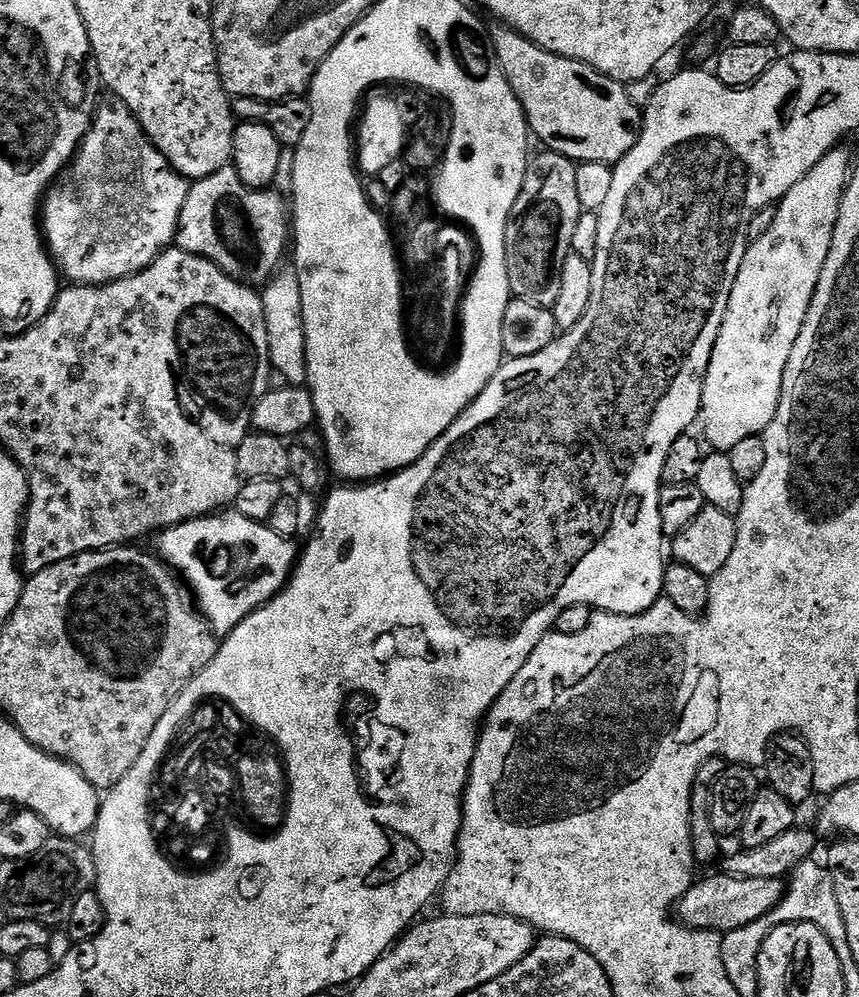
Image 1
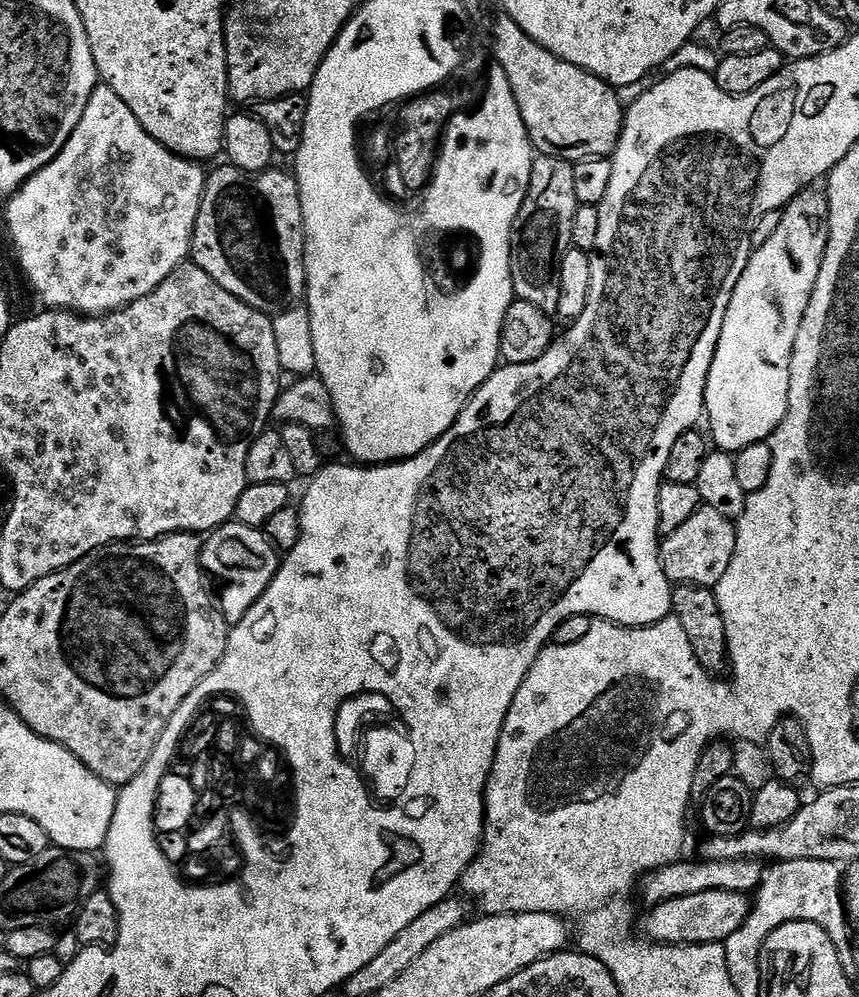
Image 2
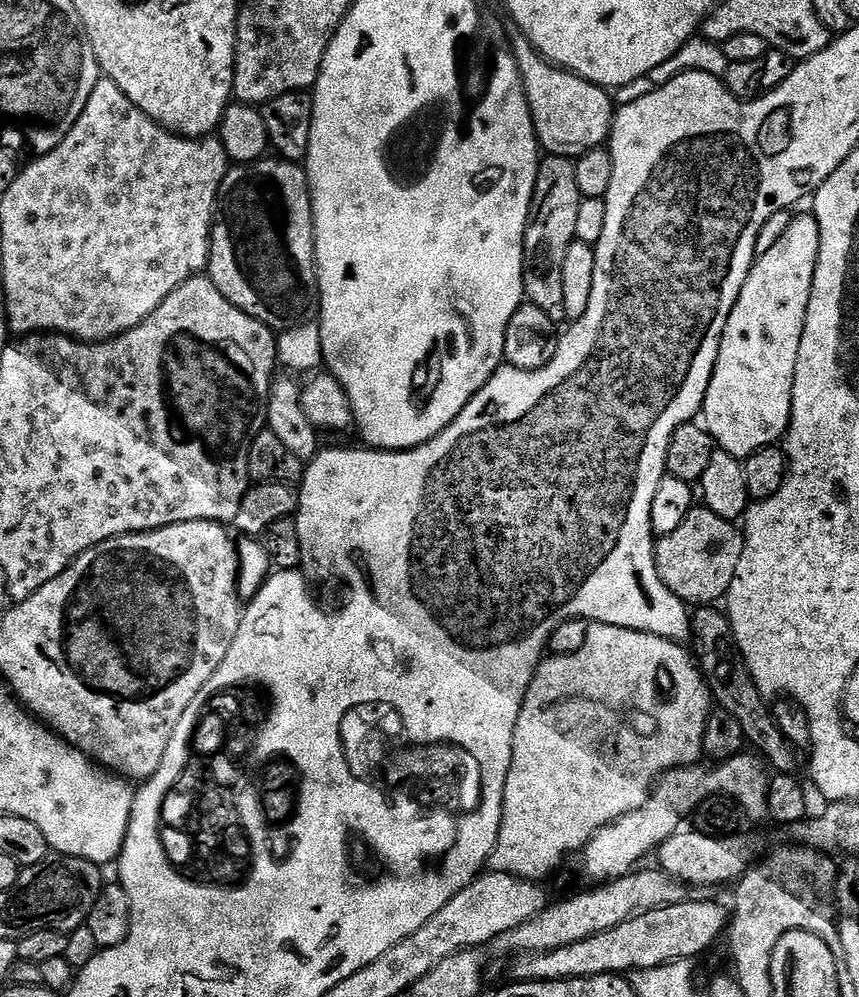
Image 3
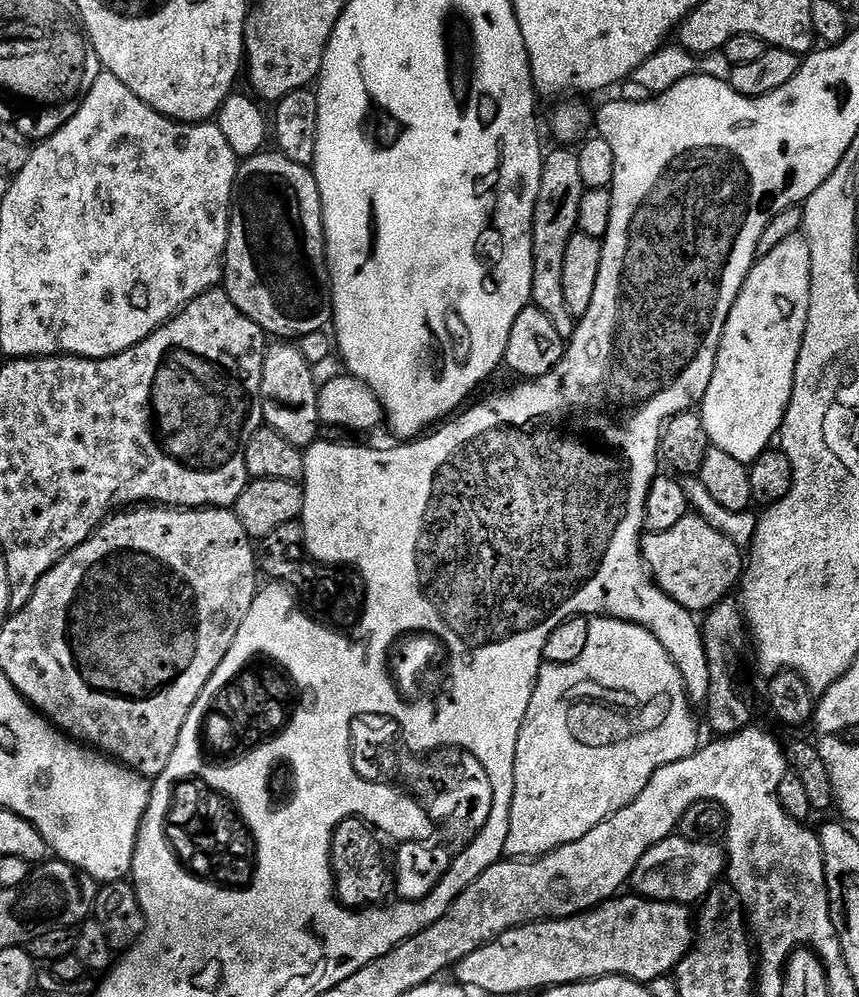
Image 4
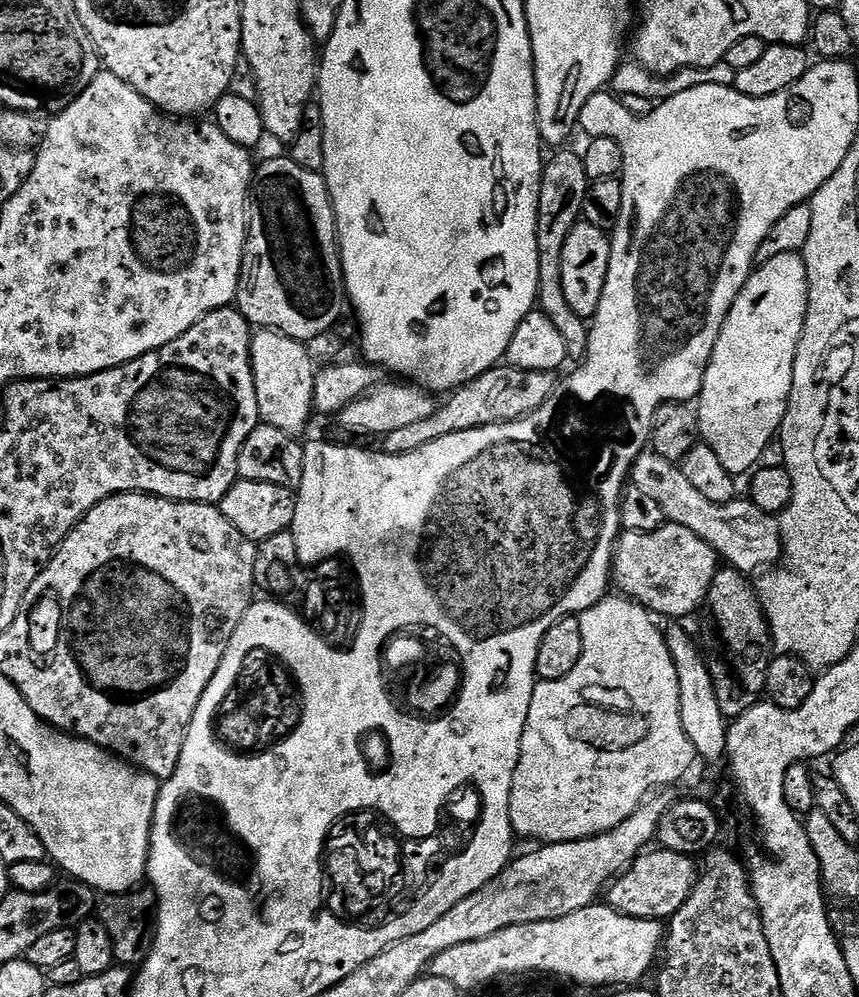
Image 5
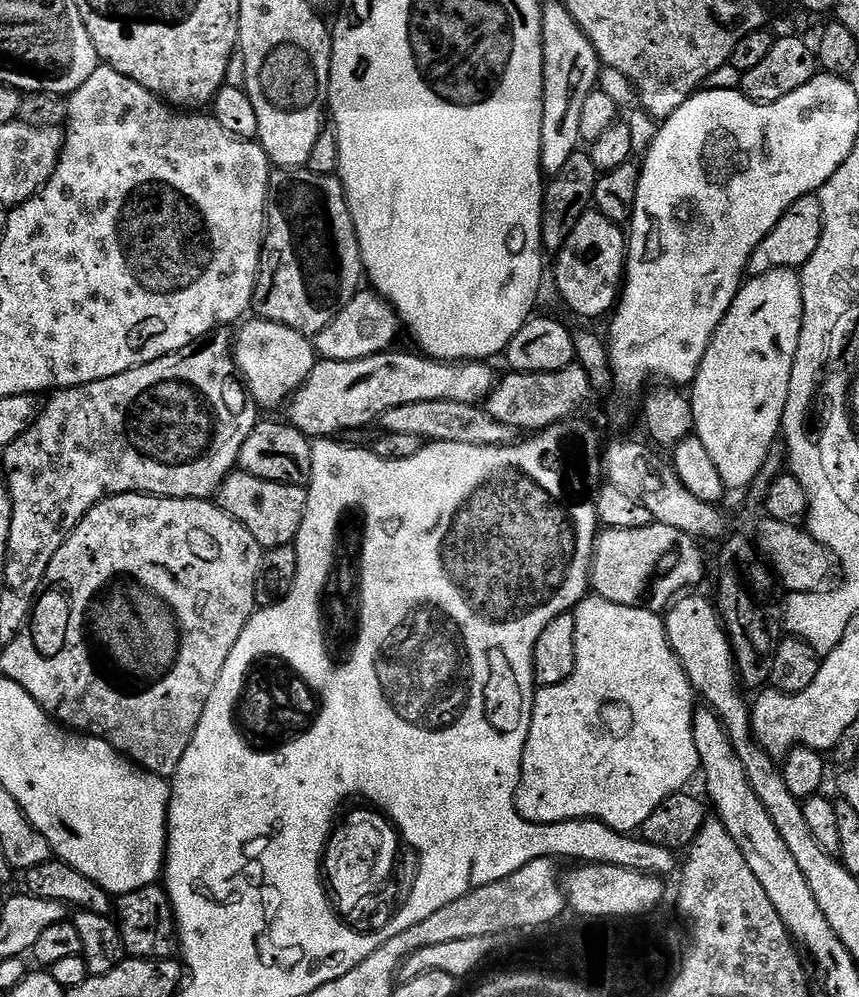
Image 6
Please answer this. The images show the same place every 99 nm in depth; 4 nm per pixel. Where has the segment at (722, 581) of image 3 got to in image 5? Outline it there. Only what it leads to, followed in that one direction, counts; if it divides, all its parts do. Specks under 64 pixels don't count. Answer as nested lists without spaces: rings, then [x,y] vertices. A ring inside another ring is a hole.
[[[666,522],[653,532],[621,531],[616,542],[616,555],[612,558],[614,584],[629,600],[647,608],[649,612],[660,616],[688,616],[705,607],[708,591],[712,589],[714,576],[718,567],[716,551],[705,540],[698,538],[694,530],[681,524]]]

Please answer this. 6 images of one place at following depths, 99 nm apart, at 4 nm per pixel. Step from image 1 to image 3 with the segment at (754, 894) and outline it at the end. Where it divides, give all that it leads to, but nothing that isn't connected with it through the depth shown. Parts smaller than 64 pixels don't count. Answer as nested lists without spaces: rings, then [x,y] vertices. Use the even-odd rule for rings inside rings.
[[[689,898],[681,904],[666,906],[658,910],[650,910],[646,914],[631,916],[626,922],[606,930],[602,934],[594,934],[590,938],[582,938],[582,942],[574,942],[570,946],[562,946],[549,952],[533,952],[520,954],[512,964],[513,981],[522,980],[574,980],[578,976],[606,976],[609,974],[631,974],[642,968],[657,968],[670,964],[674,960],[692,960],[700,956],[716,939],[725,935],[730,923],[730,912],[726,907],[715,904],[712,900],[695,900]]]

